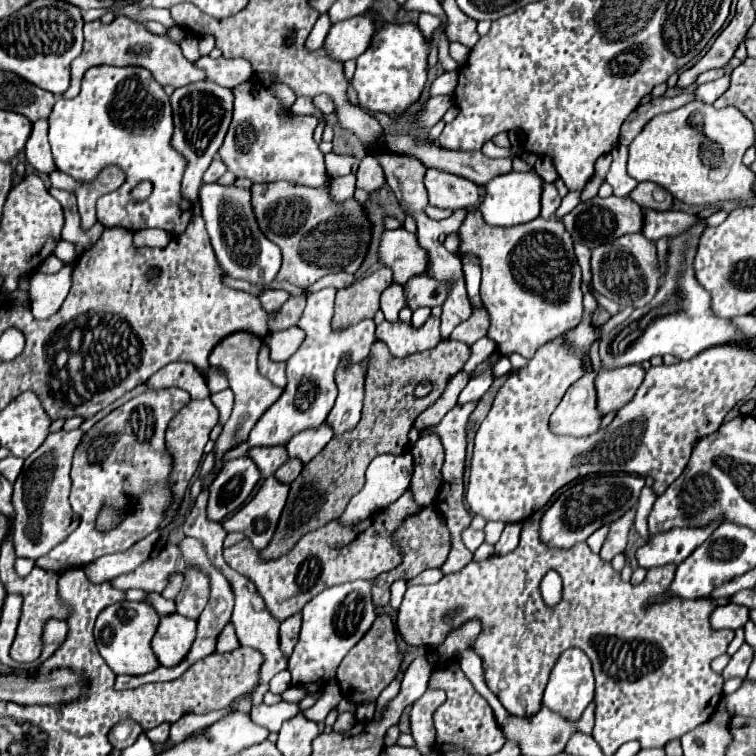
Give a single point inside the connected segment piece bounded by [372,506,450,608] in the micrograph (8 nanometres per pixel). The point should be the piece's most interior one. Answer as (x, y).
(423, 541)

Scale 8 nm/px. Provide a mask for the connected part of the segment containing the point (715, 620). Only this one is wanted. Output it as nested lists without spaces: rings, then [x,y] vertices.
[[[734,603],[726,604],[726,606],[716,606],[710,614],[710,624],[715,630],[731,629],[736,630],[744,627],[748,620],[749,609],[745,606]]]

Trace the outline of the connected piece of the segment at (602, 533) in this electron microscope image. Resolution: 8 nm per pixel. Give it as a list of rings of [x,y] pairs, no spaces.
[[[608,526],[598,528],[598,530],[586,540],[588,546],[590,546],[590,550],[592,550],[592,552],[600,552],[606,536],[608,536]]]

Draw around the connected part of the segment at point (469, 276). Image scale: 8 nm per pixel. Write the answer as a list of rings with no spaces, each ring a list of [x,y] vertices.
[[[468,256],[468,260],[462,260],[464,264],[464,272],[466,272],[466,288],[468,288],[468,296],[470,296],[470,302],[472,304],[482,304],[482,298],[480,298],[480,266],[478,266],[478,260],[474,256]]]

